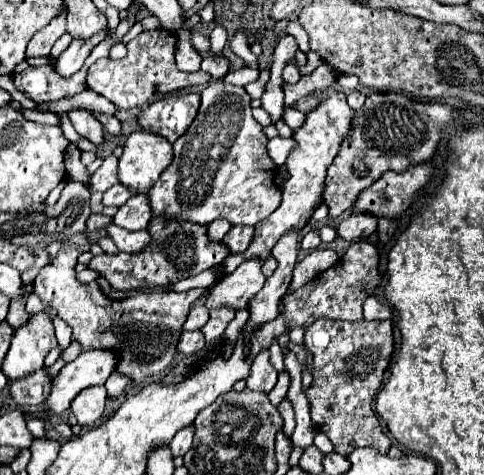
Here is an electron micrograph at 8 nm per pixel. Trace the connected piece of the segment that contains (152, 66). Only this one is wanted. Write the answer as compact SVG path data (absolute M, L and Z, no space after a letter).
M157 28L151 32L141 32L127 44L127 56L123 60L101 58L97 60L87 74L87 88L111 100L119 110L131 110L145 106L163 94L189 88L189 86L207 86L211 76L209 74L189 74L181 72L175 66L175 46L177 36L169 30Z

